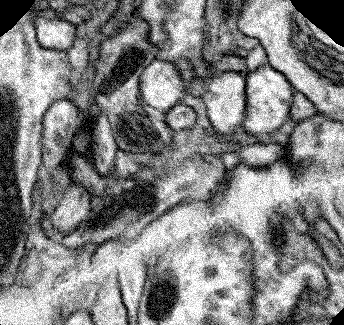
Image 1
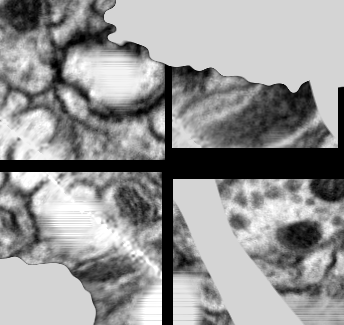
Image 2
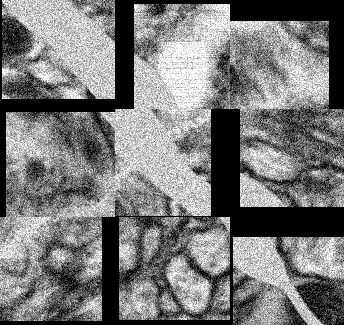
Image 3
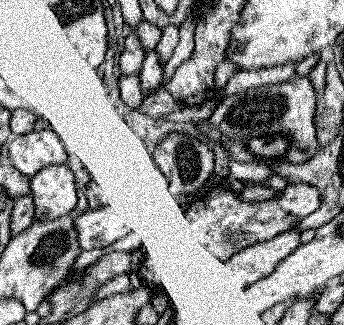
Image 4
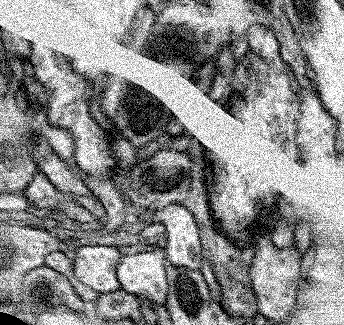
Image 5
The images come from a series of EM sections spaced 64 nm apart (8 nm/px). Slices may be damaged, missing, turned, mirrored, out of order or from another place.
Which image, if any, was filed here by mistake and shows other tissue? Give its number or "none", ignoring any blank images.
none

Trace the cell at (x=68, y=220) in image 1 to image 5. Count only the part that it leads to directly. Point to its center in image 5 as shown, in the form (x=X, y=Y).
(x=261, y=40)

